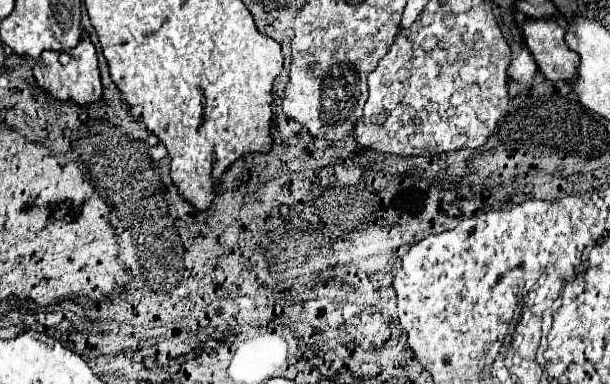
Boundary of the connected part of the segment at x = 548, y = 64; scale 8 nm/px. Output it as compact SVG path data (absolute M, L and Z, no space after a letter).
M553 17L547 19L531 19L523 21L523 39L529 47L539 71L551 81L571 81L577 77L579 55L567 49L565 45L565 29Z

